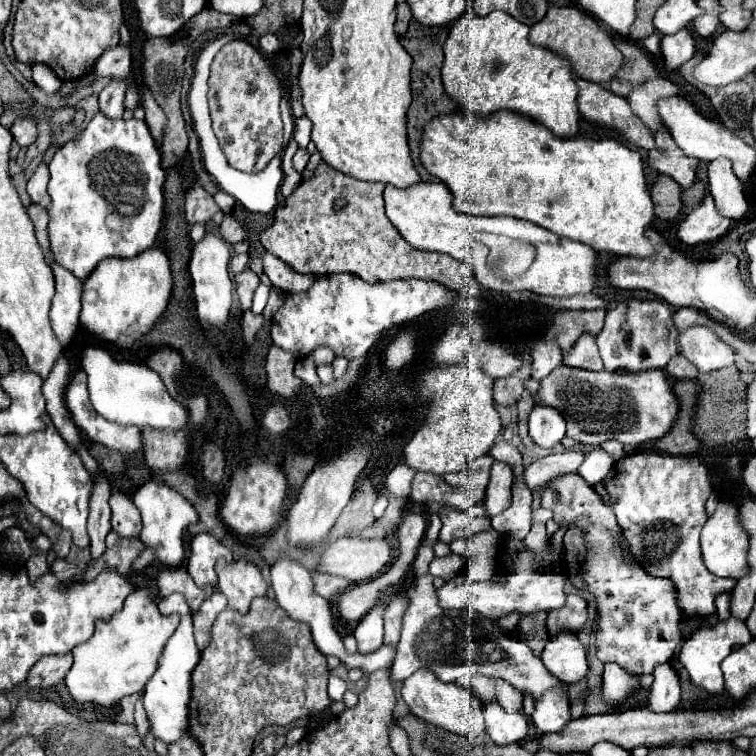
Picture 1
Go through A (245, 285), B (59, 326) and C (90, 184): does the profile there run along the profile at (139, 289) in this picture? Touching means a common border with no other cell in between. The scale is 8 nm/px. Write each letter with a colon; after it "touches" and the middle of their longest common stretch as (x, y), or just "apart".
A: apart
B: touches (80, 305)
C: touches (118, 258)

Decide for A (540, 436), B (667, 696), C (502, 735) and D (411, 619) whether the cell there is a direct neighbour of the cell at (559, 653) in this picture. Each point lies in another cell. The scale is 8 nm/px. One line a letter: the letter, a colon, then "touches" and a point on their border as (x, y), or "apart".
A: apart
B: apart
C: apart
D: touches (549, 672)

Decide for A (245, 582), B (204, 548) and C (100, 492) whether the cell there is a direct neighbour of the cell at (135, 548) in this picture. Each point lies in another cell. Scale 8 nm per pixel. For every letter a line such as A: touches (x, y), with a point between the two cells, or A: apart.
A: apart
B: apart
C: touches (106, 547)

